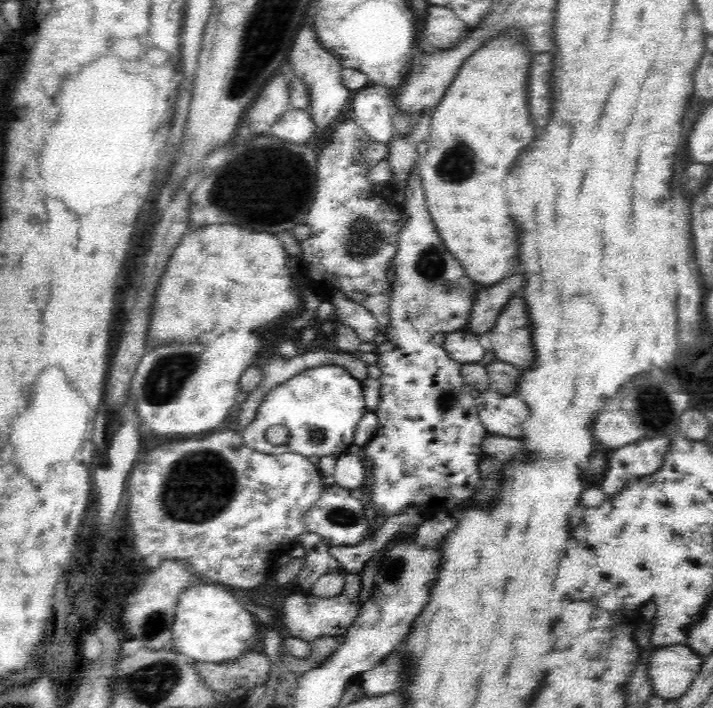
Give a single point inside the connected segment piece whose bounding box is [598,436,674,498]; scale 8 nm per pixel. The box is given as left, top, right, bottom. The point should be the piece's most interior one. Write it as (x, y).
(639, 460)

